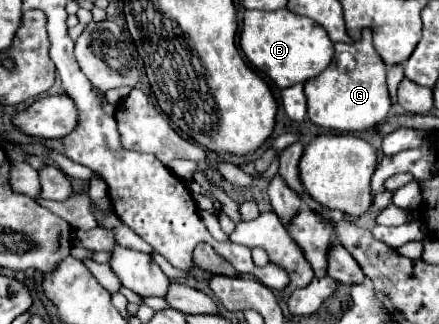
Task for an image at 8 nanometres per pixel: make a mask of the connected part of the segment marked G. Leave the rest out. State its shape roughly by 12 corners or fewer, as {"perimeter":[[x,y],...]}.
{"perimeter":[[371,31],[305,81],[307,117],[347,133],[391,113]]}

